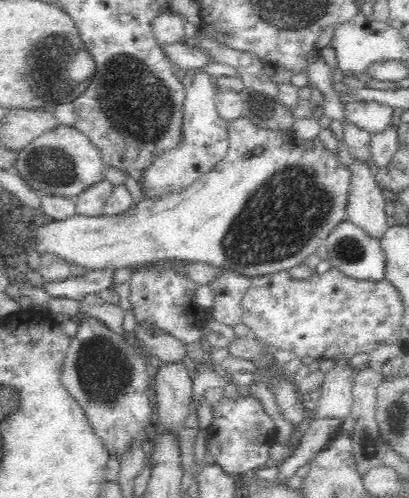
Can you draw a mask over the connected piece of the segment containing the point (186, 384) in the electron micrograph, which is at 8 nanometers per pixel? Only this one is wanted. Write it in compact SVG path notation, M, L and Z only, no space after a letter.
M167 360L155 372L158 420L181 427L191 406L192 378L181 360Z

